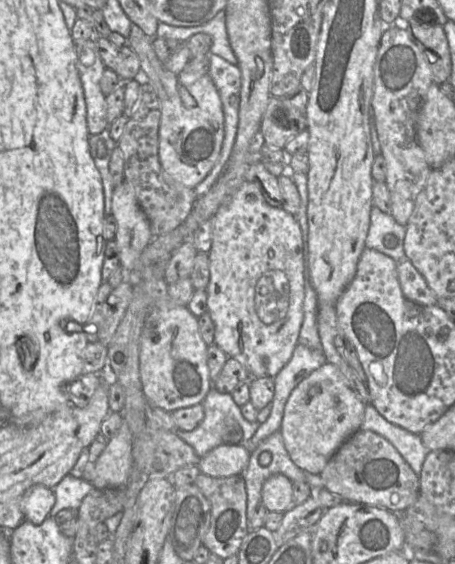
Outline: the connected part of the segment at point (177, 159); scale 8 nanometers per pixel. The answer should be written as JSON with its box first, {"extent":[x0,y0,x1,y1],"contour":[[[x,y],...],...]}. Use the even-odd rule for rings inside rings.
{"extent":[127,24,224,188],"contour":[[[135,24],[131,25],[127,43],[139,57],[141,70],[159,98],[161,118],[158,155],[162,170],[176,182],[195,188],[216,164],[224,139],[224,114],[217,88],[208,74],[192,84],[180,85],[178,75],[168,71],[157,58],[152,38]],[[180,87],[192,95],[195,106],[186,107],[183,104],[179,95]]]}

